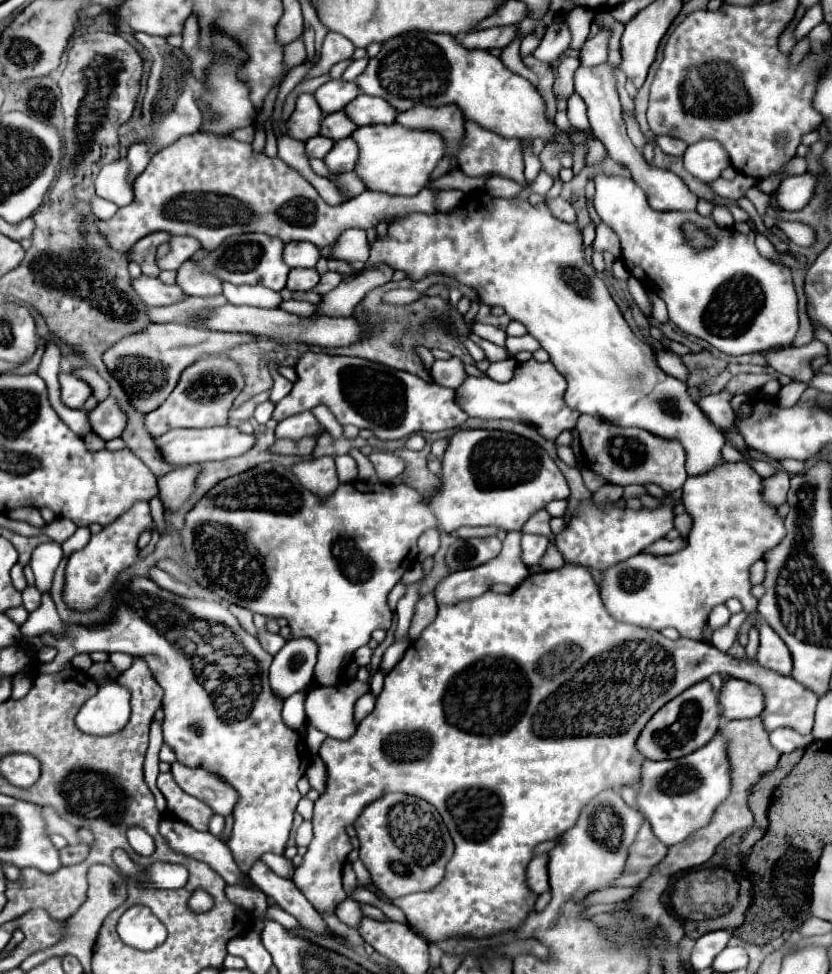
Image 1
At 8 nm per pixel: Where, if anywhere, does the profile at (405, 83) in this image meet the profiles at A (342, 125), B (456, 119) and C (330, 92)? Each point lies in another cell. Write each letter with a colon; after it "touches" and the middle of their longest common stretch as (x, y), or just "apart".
A: apart
B: touches (437, 106)
C: touches (358, 86)

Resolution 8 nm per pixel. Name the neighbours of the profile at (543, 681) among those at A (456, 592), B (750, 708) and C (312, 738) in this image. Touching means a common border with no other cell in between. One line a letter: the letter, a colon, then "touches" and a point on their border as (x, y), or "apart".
A: touches (464, 600)
B: touches (759, 685)
C: touches (321, 744)

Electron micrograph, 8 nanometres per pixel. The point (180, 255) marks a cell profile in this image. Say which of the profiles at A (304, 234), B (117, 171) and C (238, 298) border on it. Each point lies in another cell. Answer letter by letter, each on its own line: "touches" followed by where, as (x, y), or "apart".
A: touches (190, 236)
B: apart
C: apart

